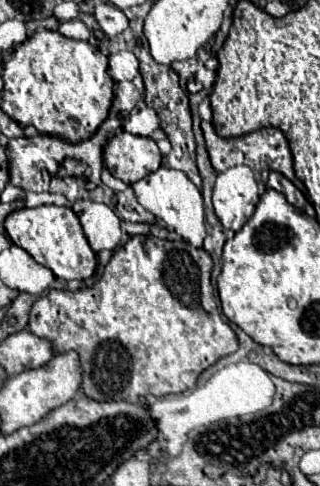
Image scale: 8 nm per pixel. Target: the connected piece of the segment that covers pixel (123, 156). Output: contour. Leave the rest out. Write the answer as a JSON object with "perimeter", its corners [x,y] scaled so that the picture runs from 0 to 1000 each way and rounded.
{"perimeter":[[[363,270],[325,307],[331,348],[394,381],[413,381],[481,356],[506,340],[506,315],[469,282],[425,282]]]}

